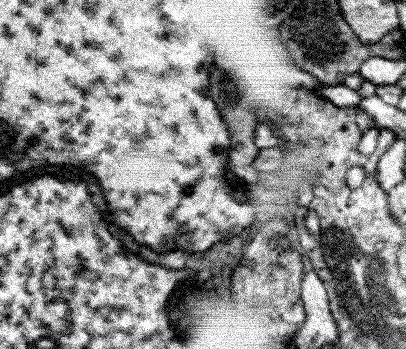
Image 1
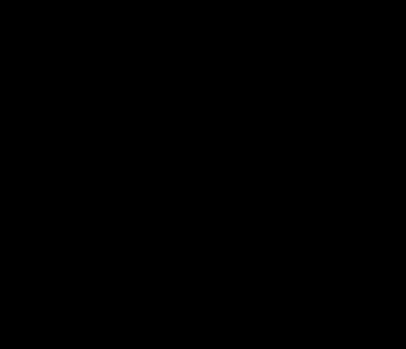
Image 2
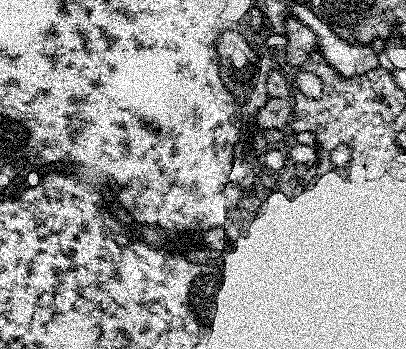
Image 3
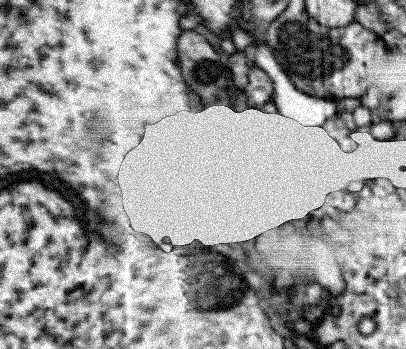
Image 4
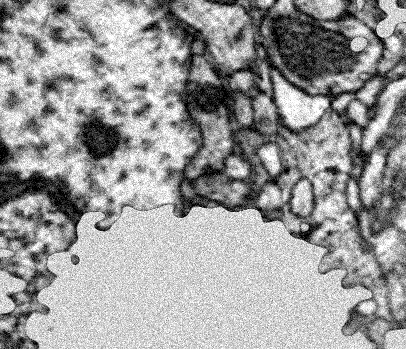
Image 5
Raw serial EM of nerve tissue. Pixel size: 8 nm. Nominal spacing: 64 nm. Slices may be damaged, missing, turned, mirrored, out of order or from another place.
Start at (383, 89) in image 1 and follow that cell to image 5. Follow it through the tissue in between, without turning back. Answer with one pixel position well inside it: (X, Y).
(359, 113)

